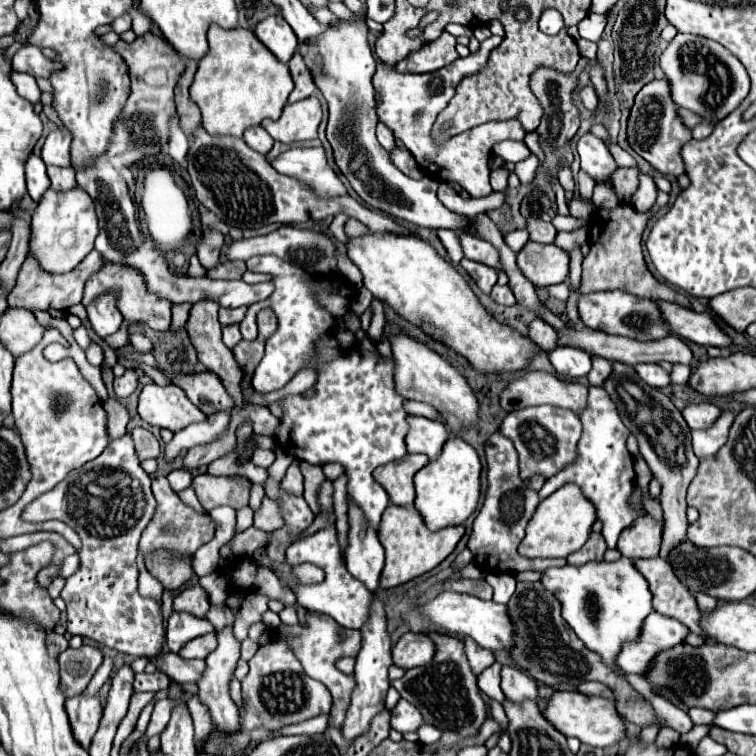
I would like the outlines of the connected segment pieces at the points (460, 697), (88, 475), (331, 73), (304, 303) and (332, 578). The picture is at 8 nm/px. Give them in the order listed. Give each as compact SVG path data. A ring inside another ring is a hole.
M429 633L429 637L433 637L435 643L435 659L431 659L431 663L427 665L407 669L405 675L391 685L405 701L413 703L421 711L425 723L435 725L441 731L457 731L457 735L479 733L483 721L487 719L487 703L483 701L481 691L477 687L477 677L473 675L469 661L465 659L463 641L453 639L449 635L433 633Z
M131 433L113 439L97 459L81 469L73 469L53 491L37 497L21 513L21 519L29 523L59 519L73 527L83 541L83 547L77 551L81 569L67 579L61 591L67 603L67 631L127 655L145 655L149 661L163 651L165 627L157 601L141 597L137 591L139 571L135 557L141 533L153 513L151 479L139 465Z
M355 15L355 21L339 21L335 27L327 27L321 33L321 39L317 43L299 43L299 53L305 59L305 65L309 67L313 81L321 95L325 97L329 105L329 123L327 123L327 139L333 145L335 163L341 169L341 173L347 177L355 193L371 207L381 209L383 213L389 213L397 219L431 227L431 229L455 229L461 231L469 225L469 221L453 211L449 211L435 195L435 181L429 177L423 177L421 181L413 181L411 177L403 175L389 159L389 153L381 147L381 143L375 137L375 125L377 125L377 113L375 113L375 89L371 85L371 77L375 73L375 57L371 53L371 47L367 43L367 25L365 15Z
M255 255L253 259L247 259L247 269L253 273L273 273L275 279L275 291L269 299L253 303L245 315L245 319L241 321L241 333L243 339L251 339L257 337L257 329L255 329L255 315L263 309L263 307L271 307L273 313L277 315L277 331L269 337L265 345L265 354L260 361L257 369L251 379L251 385L255 391L277 391L277 387L283 387L285 383L291 381L291 377L303 369L303 365L309 361L315 341L331 331L331 323L333 317L315 301L309 285L305 283L303 275L305 271L301 267L295 267L287 261L279 261L279 257L273 255Z
M327 525L327 527L319 529L317 533L295 541L287 549L287 561L291 565L313 563L313 565L317 565L317 567L321 567L325 571L325 581L323 583L293 589L303 607L307 607L309 611L317 611L317 613L325 613L325 615L333 617L345 629L359 629L367 621L371 593L367 591L367 587L361 581L353 579L349 575L349 571L345 569L343 559L341 559L341 547L339 547L339 541L337 541L335 525Z

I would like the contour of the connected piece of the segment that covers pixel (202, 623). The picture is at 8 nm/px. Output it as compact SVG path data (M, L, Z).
M173 611L167 619L167 647L171 653L179 653L179 649L187 641L207 635L211 631L215 631L215 627L207 619L197 619L195 615L189 615L185 611Z

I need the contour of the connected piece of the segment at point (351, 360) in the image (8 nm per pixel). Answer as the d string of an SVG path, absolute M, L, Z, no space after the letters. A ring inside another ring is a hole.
M349 349L349 357L339 357L331 363L317 365L319 379L315 383L315 397L305 399L303 395L289 395L283 399L283 417L281 425L277 429L277 441L283 451L289 455L313 463L313 465L325 465L325 463L343 463L345 473L349 475L349 497L363 509L373 529L379 527L381 513L389 505L389 497L385 489L373 479L373 469L379 465L385 465L389 461L401 459L405 455L405 433L407 433L407 413L403 409L403 397L395 393L393 387L393 361L383 361L377 353L367 353L363 349Z

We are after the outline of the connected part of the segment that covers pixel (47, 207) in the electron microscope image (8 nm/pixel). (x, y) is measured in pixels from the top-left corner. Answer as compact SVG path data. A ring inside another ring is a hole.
M75 187L61 195L53 189L47 189L31 215L29 255L41 263L43 271L49 271L53 275L67 273L77 267L87 253L91 253L97 233L97 215L93 211L91 197L83 189Z

